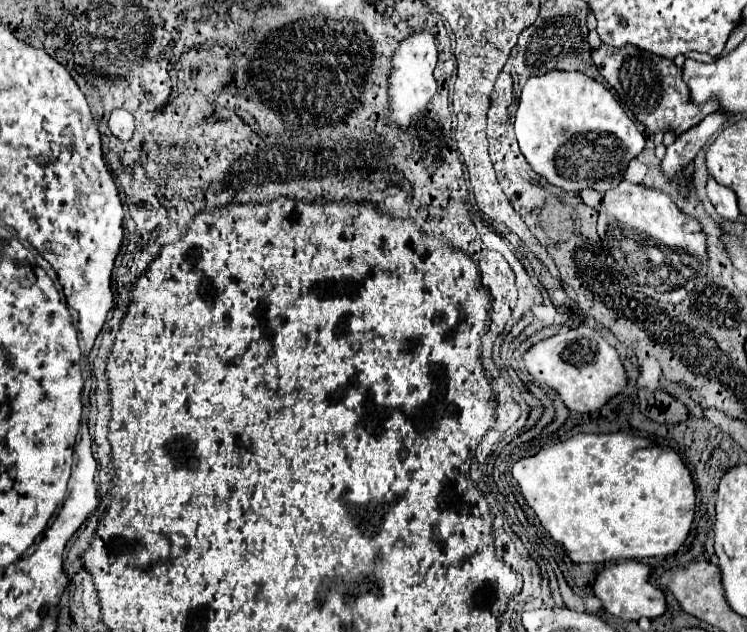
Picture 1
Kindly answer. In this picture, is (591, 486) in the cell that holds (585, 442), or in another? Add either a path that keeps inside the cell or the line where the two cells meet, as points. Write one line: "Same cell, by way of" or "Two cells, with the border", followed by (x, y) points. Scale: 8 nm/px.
Same cell, by way of (579, 456), (587, 483)

